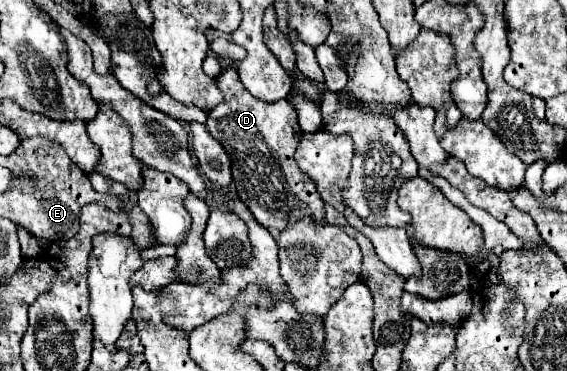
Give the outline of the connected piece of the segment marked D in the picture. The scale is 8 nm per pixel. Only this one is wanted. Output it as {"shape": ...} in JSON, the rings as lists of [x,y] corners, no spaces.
{"shape":[[[237,61],[229,63],[217,77],[217,87],[223,93],[223,101],[209,111],[205,125],[209,133],[225,147],[231,159],[231,173],[239,199],[273,235],[285,229],[289,213],[297,205],[309,205],[313,217],[321,221],[325,217],[325,203],[317,193],[317,185],[311,177],[301,173],[293,159],[293,153],[301,141],[295,109],[285,99],[269,103],[253,97],[239,81]]]}

